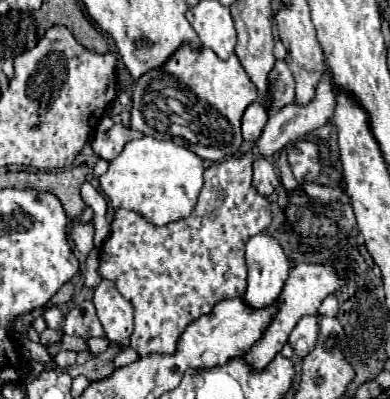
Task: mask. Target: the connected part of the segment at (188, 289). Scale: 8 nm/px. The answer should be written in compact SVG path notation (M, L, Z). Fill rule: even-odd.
M324 77L316 85L314 101L306 105L290 103L284 105L276 115L272 115L262 129L262 135L254 143L252 151L240 157L232 157L220 163L212 163L204 171L204 187L198 195L198 201L192 209L190 217L184 217L182 221L172 221L170 225L150 225L146 217L140 213L128 211L128 209L116 209L110 237L104 241L100 249L100 277L110 279L116 283L118 291L124 299L128 299L134 305L134 333L130 337L130 347L138 351L140 357L150 353L174 353L178 337L186 329L186 325L194 319L198 319L204 313L210 313L216 303L224 299L242 297L246 291L246 263L244 263L244 245L250 237L262 233L270 225L270 203L266 197L258 195L252 187L252 163L260 157L272 157L276 151L286 147L292 139L300 139L314 129L328 123L328 119L334 113L334 91L332 81Z

